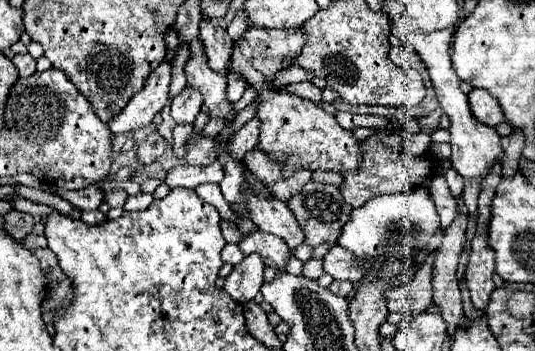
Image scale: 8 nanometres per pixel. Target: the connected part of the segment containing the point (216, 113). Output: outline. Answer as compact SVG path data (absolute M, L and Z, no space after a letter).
M199 39L191 41L191 59L185 65L185 75L187 75L187 87L197 89L203 95L201 111L205 111L213 121L225 121L227 127L233 125L237 111L225 93L227 77L219 77L219 73L209 69Z

